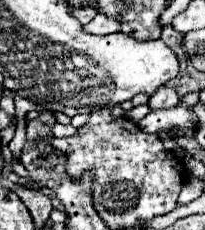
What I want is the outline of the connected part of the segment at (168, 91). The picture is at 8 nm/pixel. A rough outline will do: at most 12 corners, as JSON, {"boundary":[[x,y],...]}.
{"boundary":[[162,86],[150,96],[148,106],[174,108],[180,104],[180,96],[174,88]]}

